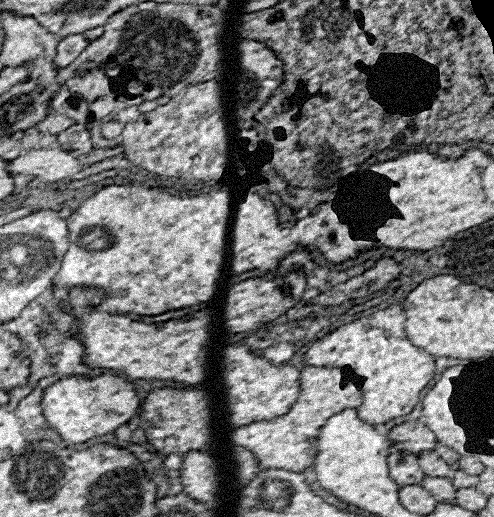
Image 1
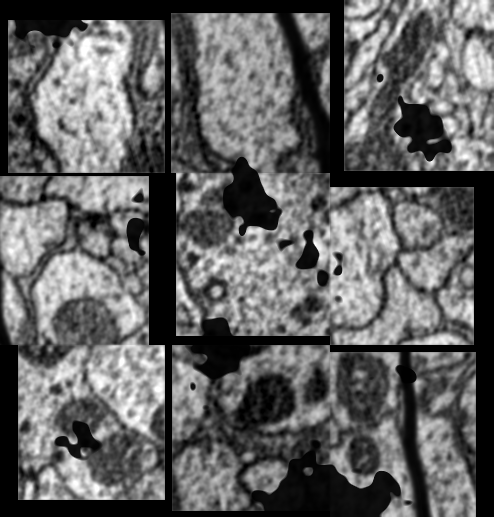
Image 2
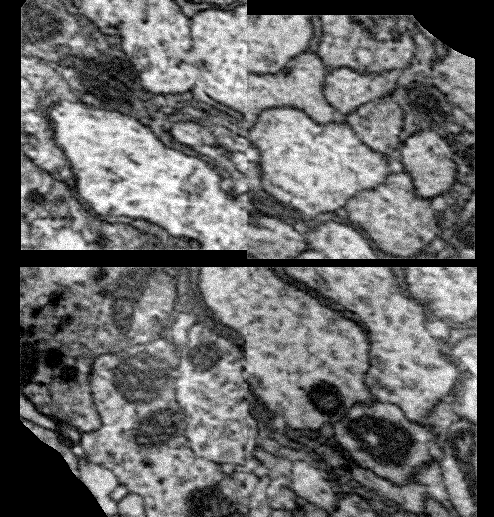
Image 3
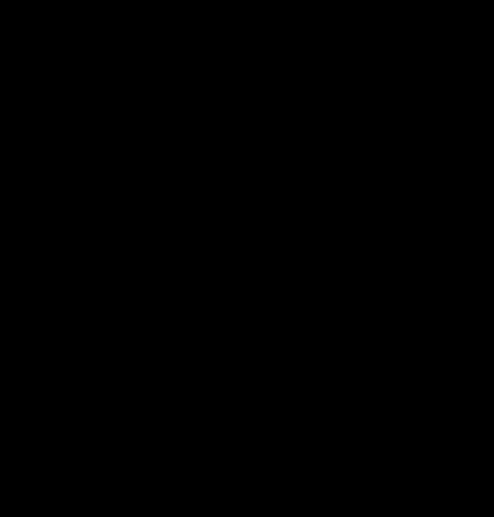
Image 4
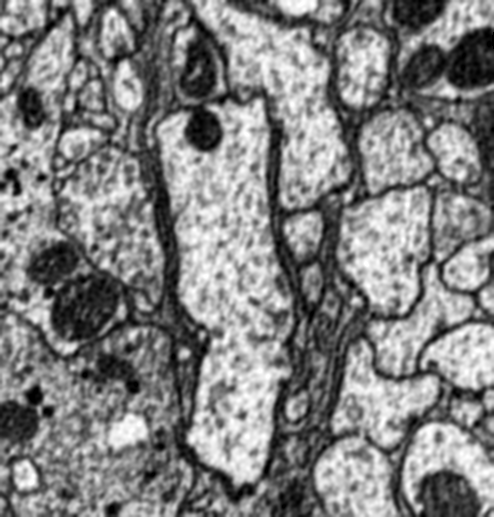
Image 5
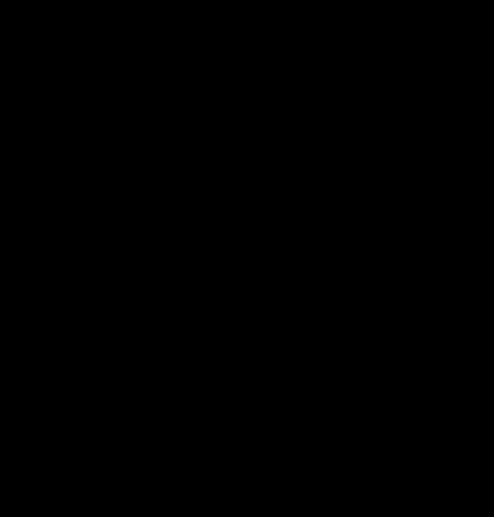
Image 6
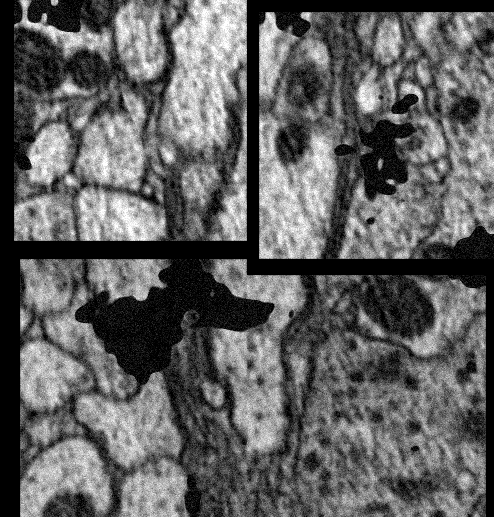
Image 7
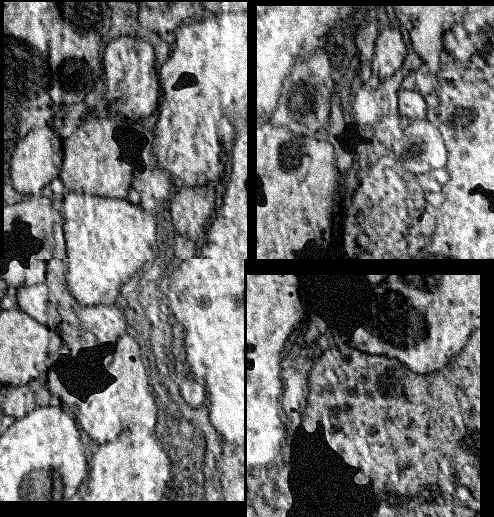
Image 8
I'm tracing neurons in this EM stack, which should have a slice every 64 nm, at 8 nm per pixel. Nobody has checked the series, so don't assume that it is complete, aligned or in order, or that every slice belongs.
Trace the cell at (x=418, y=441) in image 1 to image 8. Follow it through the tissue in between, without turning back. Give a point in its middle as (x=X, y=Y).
(x=17, y=401)

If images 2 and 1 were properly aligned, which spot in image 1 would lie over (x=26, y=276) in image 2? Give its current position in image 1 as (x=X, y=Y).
(x=439, y=368)

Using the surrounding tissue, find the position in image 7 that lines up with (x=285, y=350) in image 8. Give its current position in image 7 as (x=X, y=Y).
(x=288, y=335)

